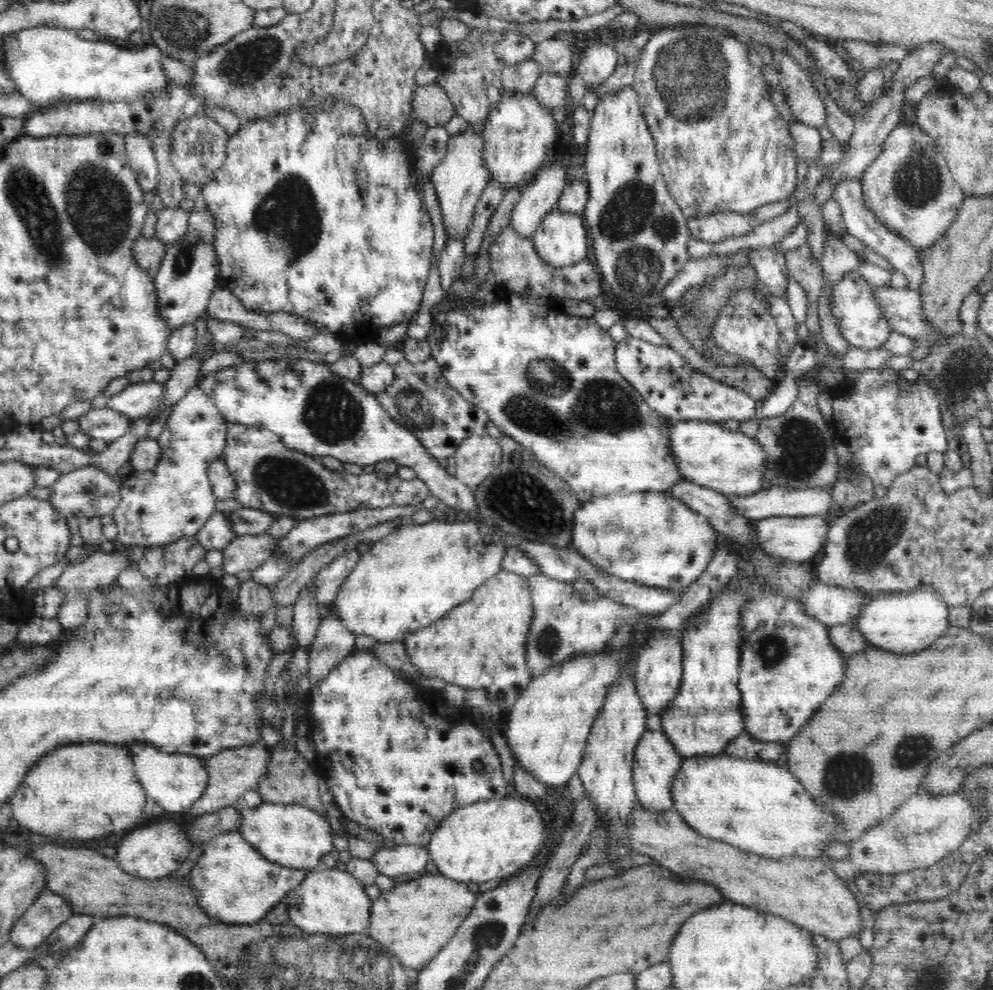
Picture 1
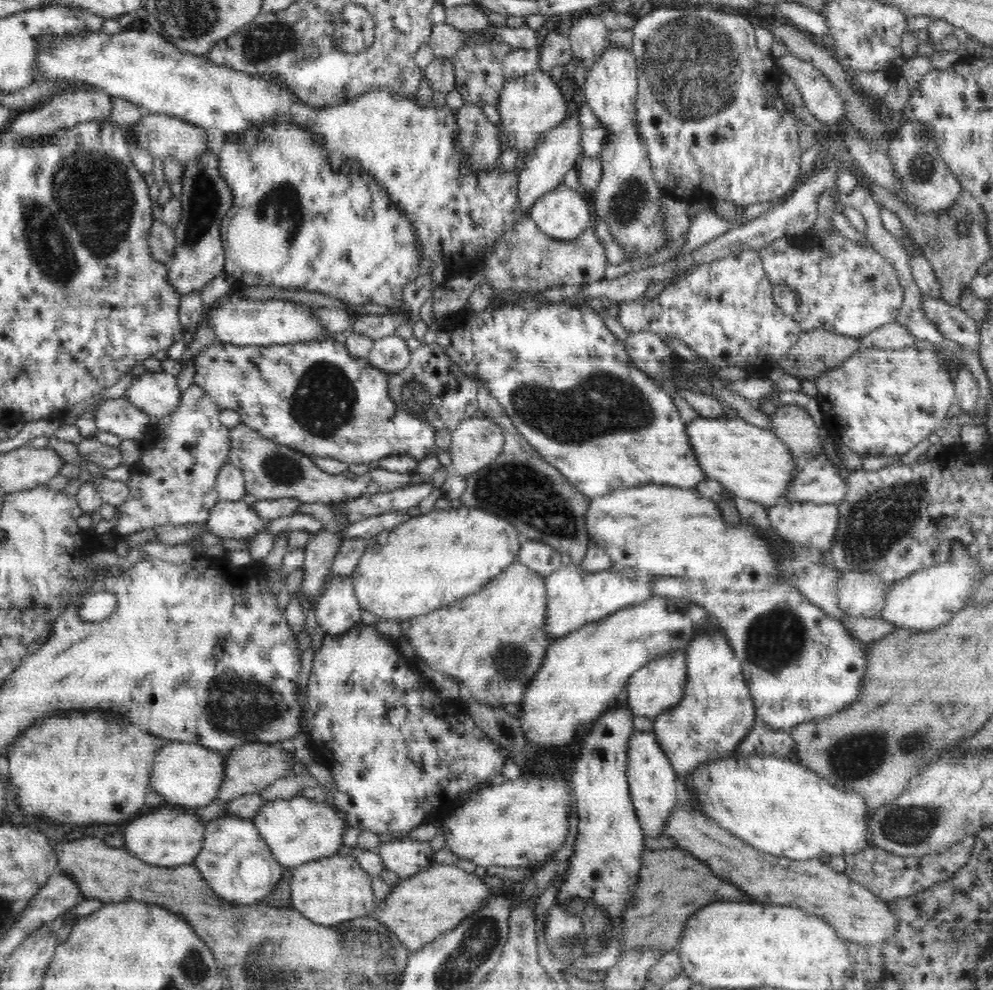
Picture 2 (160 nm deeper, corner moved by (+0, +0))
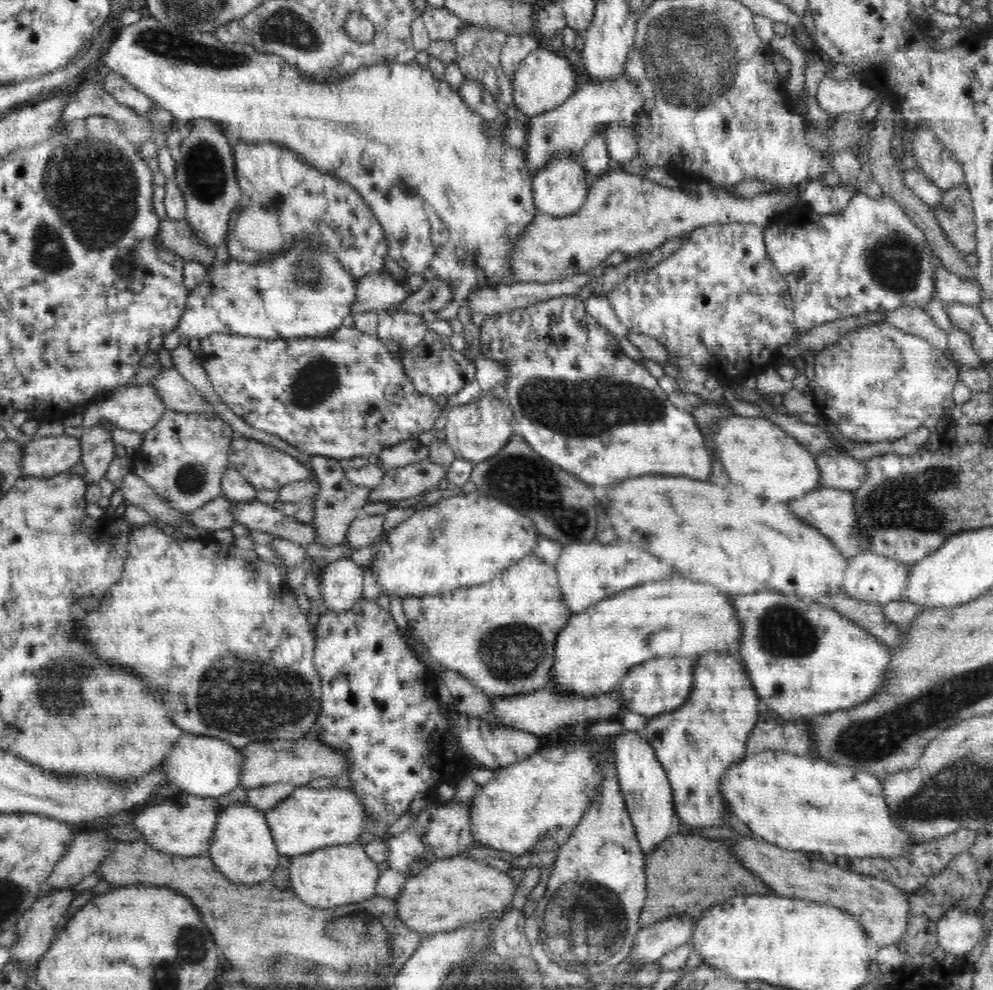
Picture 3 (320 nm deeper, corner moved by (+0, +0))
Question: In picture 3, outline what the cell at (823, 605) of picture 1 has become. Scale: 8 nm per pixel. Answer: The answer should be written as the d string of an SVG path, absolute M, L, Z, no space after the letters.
M865 551L856 556L846 557L844 584L842 590L852 598L885 605L889 600L898 600L908 584L910 565L896 559L884 557L876 552Z

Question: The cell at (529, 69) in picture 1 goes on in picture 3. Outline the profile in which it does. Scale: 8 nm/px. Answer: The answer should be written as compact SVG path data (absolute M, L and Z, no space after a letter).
M508 35L506 42L502 44L502 54L499 57L500 65L511 82L524 57L527 57L536 47L539 47L538 40L532 36Z

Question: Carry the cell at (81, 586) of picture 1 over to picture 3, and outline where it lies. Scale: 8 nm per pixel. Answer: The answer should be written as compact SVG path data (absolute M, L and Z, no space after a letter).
M220 495L214 500L204 504L202 508L194 510L188 514L191 524L198 529L206 529L210 532L221 528L231 528L237 524L236 518L233 516L234 502L228 497Z

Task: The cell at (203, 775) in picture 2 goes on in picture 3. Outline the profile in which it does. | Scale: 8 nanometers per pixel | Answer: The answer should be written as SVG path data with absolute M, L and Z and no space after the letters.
M184 733L161 766L166 775L166 784L176 786L179 789L178 793L217 799L240 786L244 762L242 750L226 741Z

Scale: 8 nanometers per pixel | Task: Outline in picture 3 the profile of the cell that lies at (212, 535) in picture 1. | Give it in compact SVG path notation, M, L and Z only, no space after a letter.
M234 502L231 510L237 524L242 524L252 531L261 530L273 534L274 538L288 540L305 549L317 540L313 523L299 522L299 515L288 518L282 511L264 502Z

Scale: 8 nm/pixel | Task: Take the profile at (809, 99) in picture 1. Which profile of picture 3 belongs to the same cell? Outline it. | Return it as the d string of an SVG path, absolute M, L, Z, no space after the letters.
M824 78L818 84L816 99L819 106L832 116L845 112L860 114L874 102L878 91L857 78Z

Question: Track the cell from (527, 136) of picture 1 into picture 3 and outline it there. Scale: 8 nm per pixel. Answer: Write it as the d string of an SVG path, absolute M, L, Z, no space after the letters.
M542 46L536 47L527 57L524 57L511 83L514 105L528 117L528 122L533 116L562 106L575 91L577 76L570 63L563 53L550 51Z

